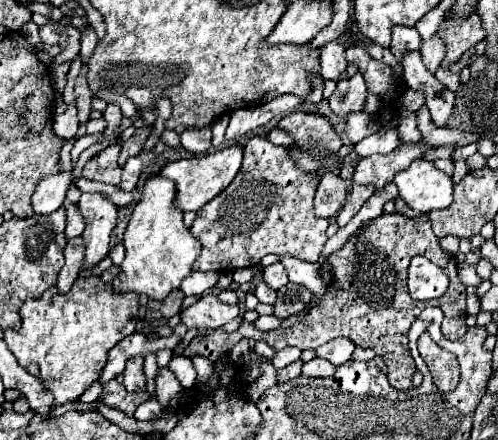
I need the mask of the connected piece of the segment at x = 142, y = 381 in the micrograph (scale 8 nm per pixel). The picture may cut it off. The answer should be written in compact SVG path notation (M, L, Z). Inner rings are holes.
M136 356L136 358L130 358L126 362L126 370L122 374L122 384L128 392L138 392L138 390L144 390L146 386L146 378L144 378L144 358L142 356Z

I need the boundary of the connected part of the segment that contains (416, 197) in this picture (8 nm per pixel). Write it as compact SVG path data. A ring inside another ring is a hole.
M418 160L394 176L400 198L416 212L448 208L452 204L452 178L436 170L432 162Z

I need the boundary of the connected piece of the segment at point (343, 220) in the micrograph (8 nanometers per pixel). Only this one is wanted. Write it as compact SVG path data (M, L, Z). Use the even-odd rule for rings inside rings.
M358 184L358 186L352 186L350 194L348 194L348 200L344 204L344 208L340 210L340 214L336 216L336 222L338 226L346 226L350 222L350 218L362 208L362 204L376 192L374 186L364 186L364 184Z

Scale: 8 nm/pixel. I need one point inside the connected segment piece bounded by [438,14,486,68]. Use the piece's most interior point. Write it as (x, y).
(459, 36)

